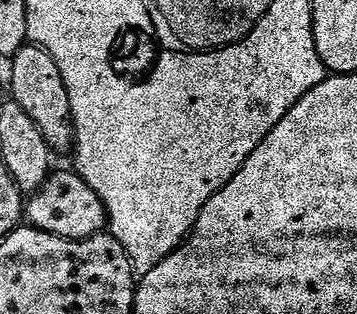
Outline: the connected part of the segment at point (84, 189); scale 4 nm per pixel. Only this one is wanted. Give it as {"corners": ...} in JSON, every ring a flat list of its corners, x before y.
{"corners":[[72,168,50,172,43,187,36,189,24,202,23,217,34,229,72,241,86,241,107,229,105,208,99,195,95,195,95,191,91,191]]}

